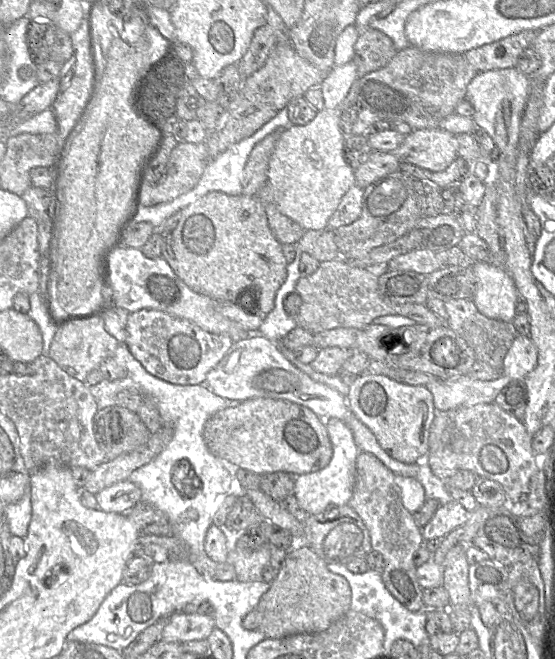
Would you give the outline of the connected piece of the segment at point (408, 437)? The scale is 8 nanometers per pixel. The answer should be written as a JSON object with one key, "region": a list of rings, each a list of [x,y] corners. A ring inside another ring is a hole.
{"region":[[[364,373],[347,379],[349,408],[371,430],[380,446],[401,463],[424,460],[429,451],[430,428],[436,415],[430,390],[425,385],[398,382],[383,374]]]}

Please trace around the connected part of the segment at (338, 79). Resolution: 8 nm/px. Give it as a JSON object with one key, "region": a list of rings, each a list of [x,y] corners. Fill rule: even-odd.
{"region":[[[353,60],[342,66],[334,66],[321,83],[324,108],[334,109],[339,106],[357,79],[357,65]]]}

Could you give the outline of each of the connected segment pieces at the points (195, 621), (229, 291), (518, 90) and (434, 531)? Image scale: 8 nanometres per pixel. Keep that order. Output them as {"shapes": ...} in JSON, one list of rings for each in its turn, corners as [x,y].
{"shapes":[[[[175,612],[168,617],[161,640],[177,643],[204,640],[214,628],[215,619],[212,615]]],[[[210,192],[171,216],[156,231],[162,236],[162,257],[190,289],[219,302],[234,302],[235,298],[249,296],[243,291],[251,288],[258,300],[255,313],[267,315],[273,310],[276,293],[287,276],[287,262],[282,244],[271,232],[264,205],[257,196]]],[[[517,68],[479,72],[465,95],[474,107],[472,116],[478,129],[486,131],[502,153],[502,159],[516,169],[521,119],[531,93],[531,79]]],[[[456,500],[441,504],[432,519],[421,528],[422,537],[424,540],[444,538],[448,533],[464,524],[469,516],[470,512]]]]}

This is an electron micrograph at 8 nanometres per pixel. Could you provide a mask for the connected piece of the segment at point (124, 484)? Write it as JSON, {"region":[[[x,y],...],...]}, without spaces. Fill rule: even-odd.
{"region":[[[126,479],[103,489],[95,496],[100,510],[126,513],[141,501],[141,490]]]}

